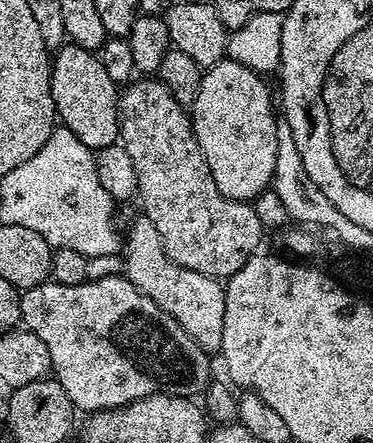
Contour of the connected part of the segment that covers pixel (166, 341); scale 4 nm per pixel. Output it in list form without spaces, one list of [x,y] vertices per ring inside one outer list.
[[[118,276],[118,278],[96,278],[97,277],[93,280],[81,282],[75,286],[65,286],[59,282],[47,280],[40,286],[21,291],[21,325],[25,327],[25,329],[31,330],[36,336],[40,336],[40,340],[44,340],[45,346],[48,347],[50,363],[53,366],[53,377],[58,379],[58,383],[64,388],[68,400],[72,400],[75,408],[79,411],[88,410],[86,412],[95,412],[119,409],[124,405],[130,405],[134,401],[138,401],[144,397],[150,397],[153,394],[175,394],[189,399],[193,399],[198,393],[198,395],[201,395],[212,382],[212,377],[210,378],[211,355],[207,353],[207,351],[199,348],[196,340],[192,340],[192,336],[188,336],[188,332],[184,332],[184,328],[180,328],[180,324],[176,324],[176,320],[172,320],[172,316],[168,312],[164,312],[151,298],[144,296],[144,292],[136,289],[125,276]]]

